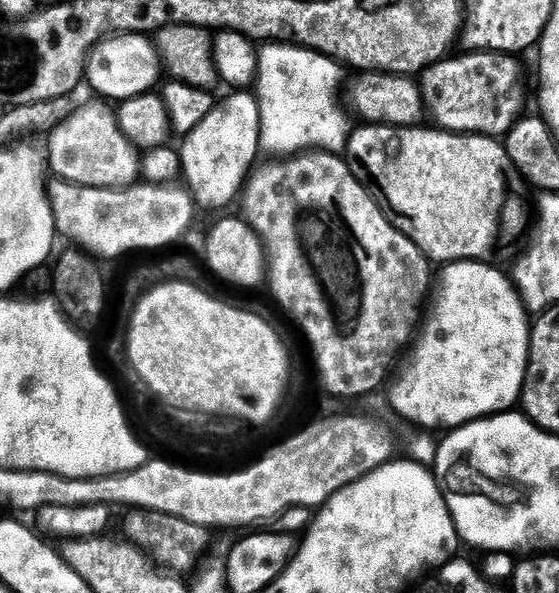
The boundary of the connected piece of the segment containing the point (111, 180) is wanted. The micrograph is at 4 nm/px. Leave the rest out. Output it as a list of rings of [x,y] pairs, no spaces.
[[[83,102],[73,113],[50,132],[50,167],[55,171],[59,180],[75,183],[77,187],[108,187],[111,189],[125,189],[133,187],[140,179],[140,155],[135,147],[124,137],[118,124],[115,108],[109,102]]]

